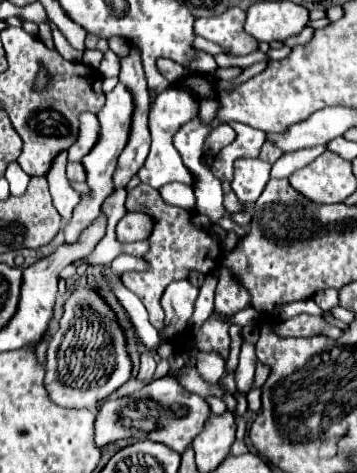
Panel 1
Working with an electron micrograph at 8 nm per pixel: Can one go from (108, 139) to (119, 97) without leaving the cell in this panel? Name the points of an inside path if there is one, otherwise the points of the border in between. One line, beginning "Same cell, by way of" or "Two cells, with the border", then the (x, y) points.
Same cell, by way of (109, 118)

